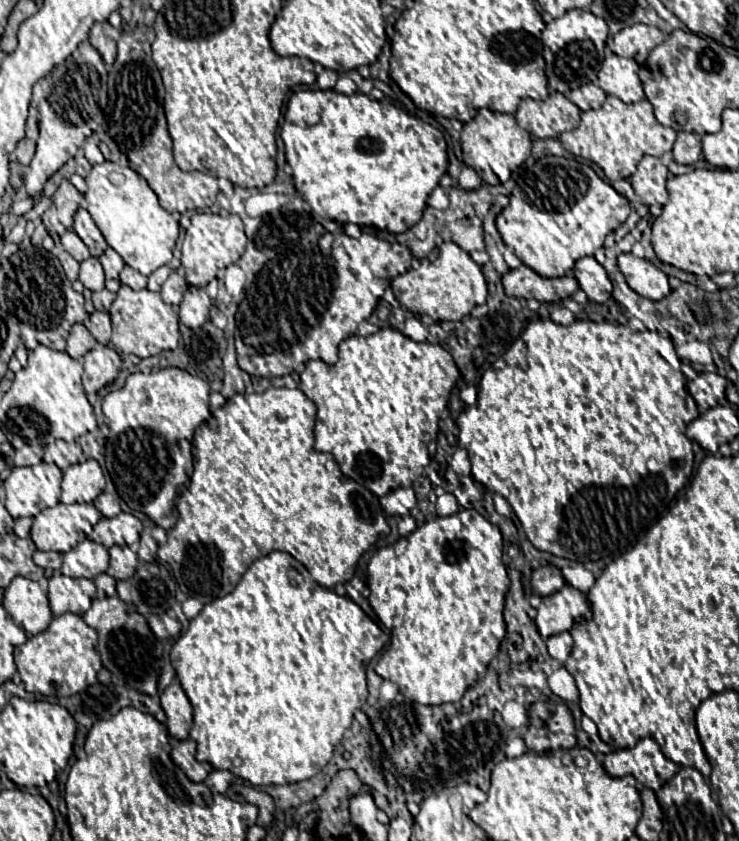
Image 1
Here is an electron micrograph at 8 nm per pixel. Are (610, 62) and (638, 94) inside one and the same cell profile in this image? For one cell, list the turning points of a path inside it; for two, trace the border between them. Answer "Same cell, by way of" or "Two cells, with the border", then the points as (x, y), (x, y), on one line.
Same cell, by way of (617, 69)

